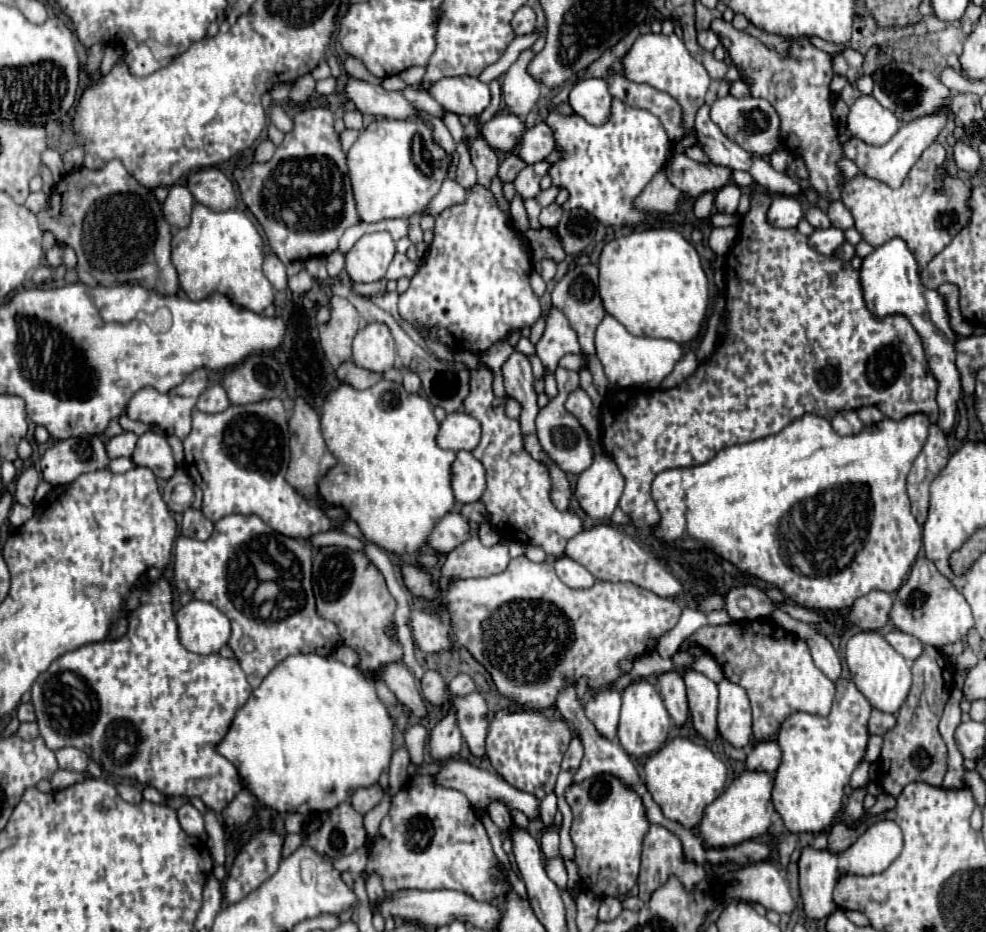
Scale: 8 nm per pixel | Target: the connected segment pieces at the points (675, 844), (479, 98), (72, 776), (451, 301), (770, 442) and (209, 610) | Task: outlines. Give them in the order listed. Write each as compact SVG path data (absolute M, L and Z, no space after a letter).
M650 825L648 835L644 837L644 849L642 849L642 867L640 867L640 877L638 877L638 897L642 901L648 901L650 895L666 883L666 879L670 875L676 875L680 879L680 883L684 885L686 891L694 891L694 887L706 877L704 867L696 865L696 863L688 863L688 859L682 853L682 845L680 839L674 833L668 833L668 829L660 827L660 825Z
M444 77L430 85L428 95L434 97L444 109L474 117L490 105L490 89L476 77Z
M58 769L56 773L54 773L54 777L52 777L52 789L56 791L56 789L64 789L64 787L68 787L68 785L74 785L76 781L82 781L84 779L84 775L80 775L80 773L72 773L72 771L62 771L62 769Z
M472 185L468 199L444 209L436 217L434 239L426 259L420 263L410 287L400 295L398 311L404 321L416 329L424 329L432 341L444 343L450 349L484 353L496 341L506 339L512 331L532 327L540 317L540 297L530 287L532 261L520 233L510 223L510 215L498 207L494 193L488 187Z
M806 413L800 419L794 419L790 425L786 425L776 435L768 435L768 437L762 437L752 443L722 449L712 461L708 461L704 465L690 467L690 469L668 469L668 471L658 473L652 483L652 499L662 515L662 521L656 527L656 535L662 541L682 547L682 549L688 549L688 551L698 551L698 549L714 551L720 557L734 563L736 567L752 573L760 581L778 587L796 605L814 609L814 611L822 611L822 613L850 609L858 597L870 593L872 589L896 593L896 589L900 589L900 585L904 583L904 577L908 577L918 551L922 549L922 527L916 523L916 519L910 513L910 501L906 495L906 475L912 467L912 461L918 457L918 453L922 451L926 439L928 439L928 429L930 429L928 415L912 413L900 421L884 417L880 423L864 425L862 431L854 433L854 435L838 435L832 429L828 419L824 419L820 415Z
M190 601L176 611L180 643L200 655L218 653L230 637L230 621L214 605Z

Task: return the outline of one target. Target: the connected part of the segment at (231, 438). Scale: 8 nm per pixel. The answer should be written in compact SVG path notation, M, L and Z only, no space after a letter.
M280 399L230 405L216 415L192 413L192 431L182 441L184 455L186 463L194 463L192 475L204 491L202 511L212 523L236 511L240 515L258 515L266 525L294 539L308 539L330 529L328 517L310 507L284 479L290 459L288 437L288 417Z

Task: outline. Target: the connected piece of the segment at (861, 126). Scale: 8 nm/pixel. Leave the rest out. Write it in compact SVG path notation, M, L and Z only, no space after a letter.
M872 95L858 97L850 107L848 131L868 145L886 145L898 129L896 113L882 107Z

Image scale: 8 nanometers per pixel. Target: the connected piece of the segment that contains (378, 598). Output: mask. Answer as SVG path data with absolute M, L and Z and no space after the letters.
M322 547L314 557L312 567L312 589L316 597L316 611L322 619L332 621L342 641L352 647L360 657L360 667L364 673L400 661L402 647L386 635L386 627L394 623L396 599L390 595L382 573L362 551L350 551L342 547Z

